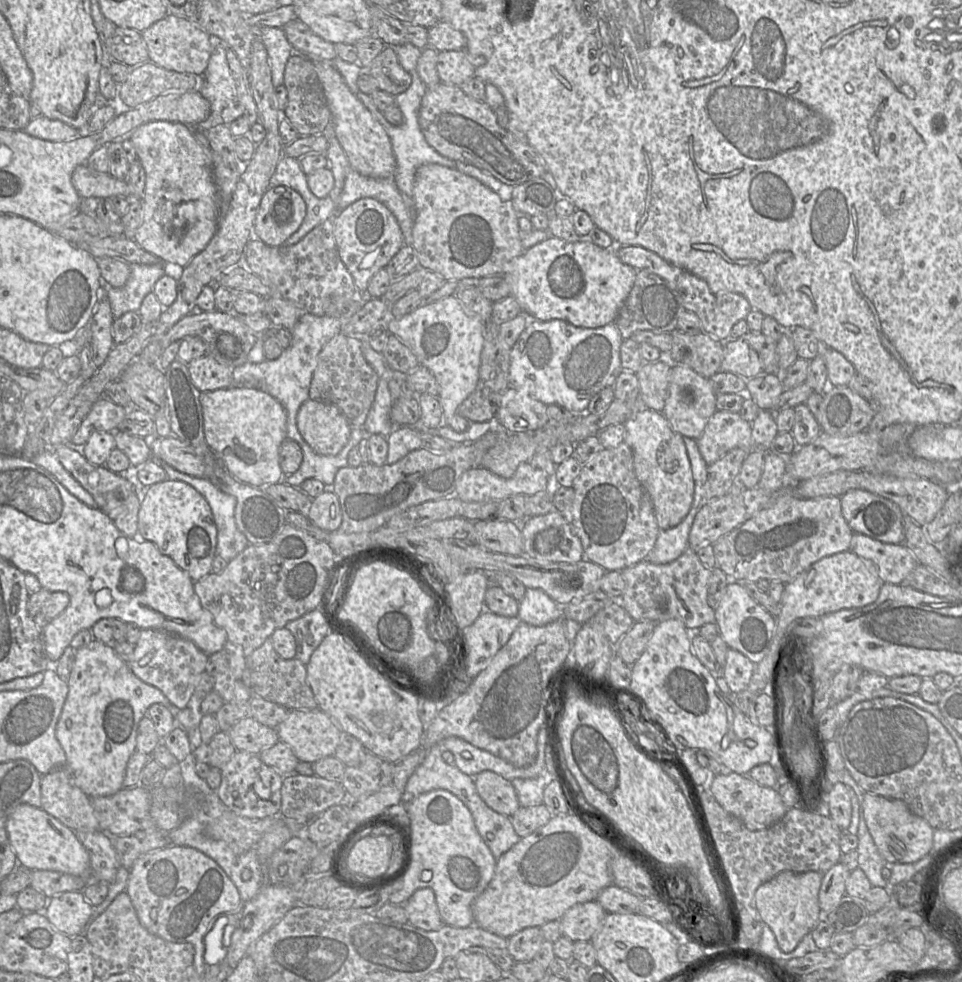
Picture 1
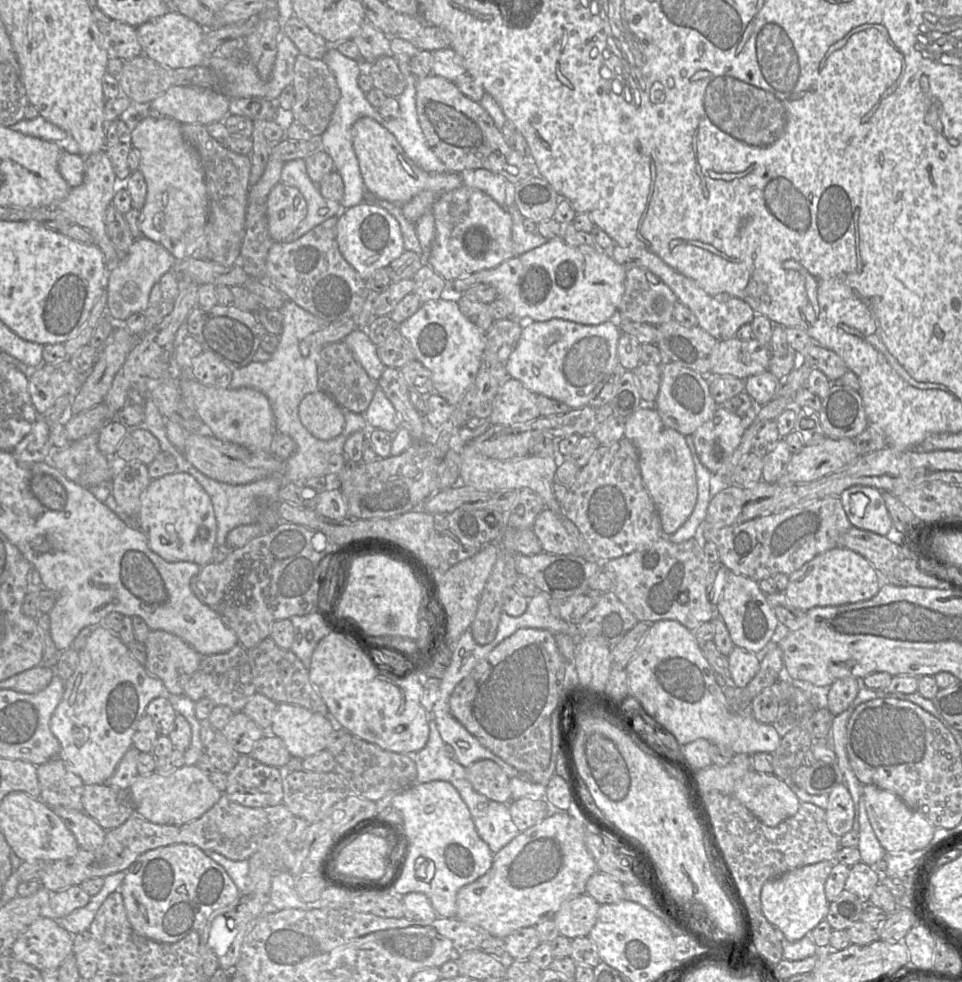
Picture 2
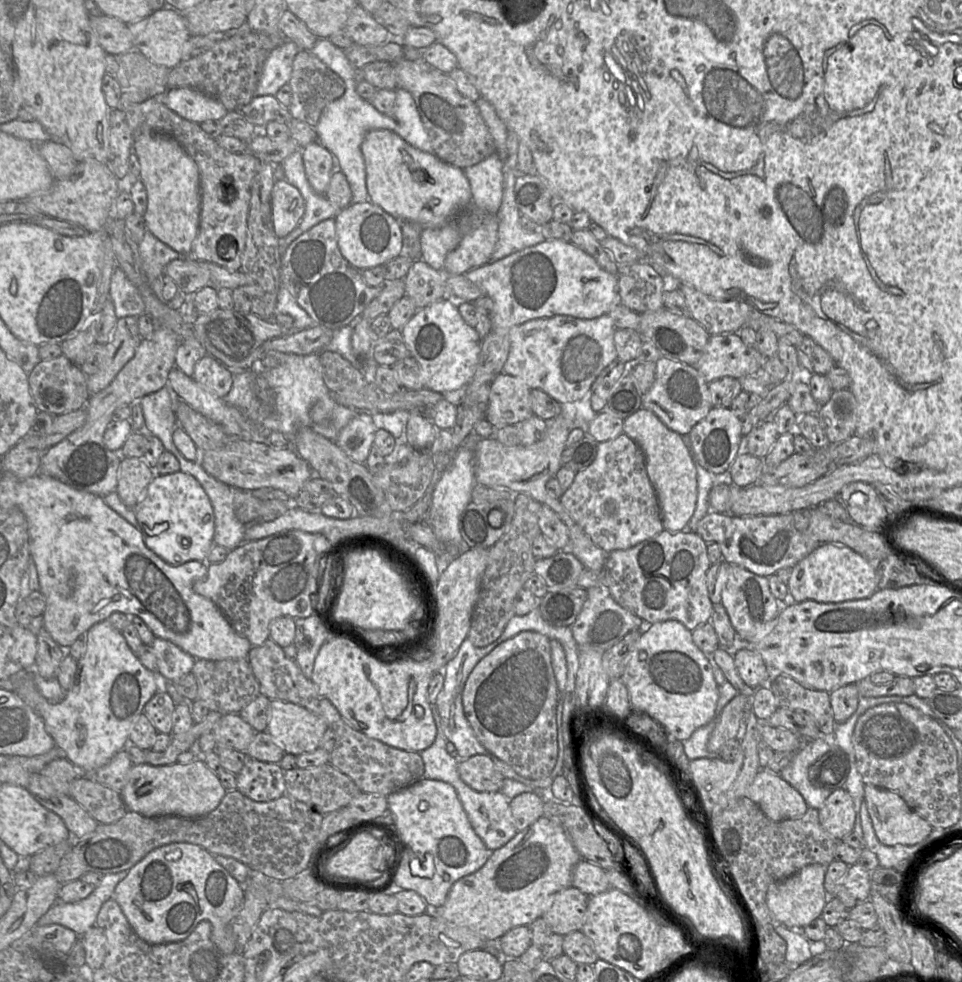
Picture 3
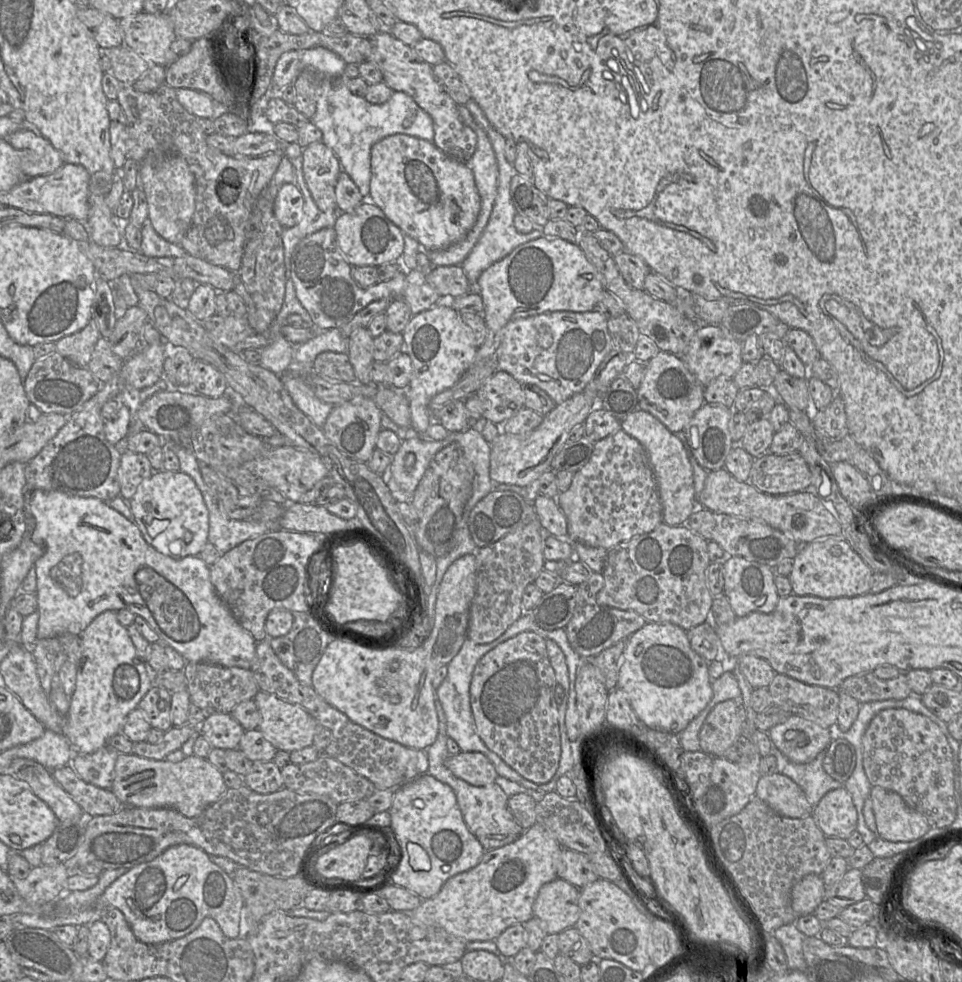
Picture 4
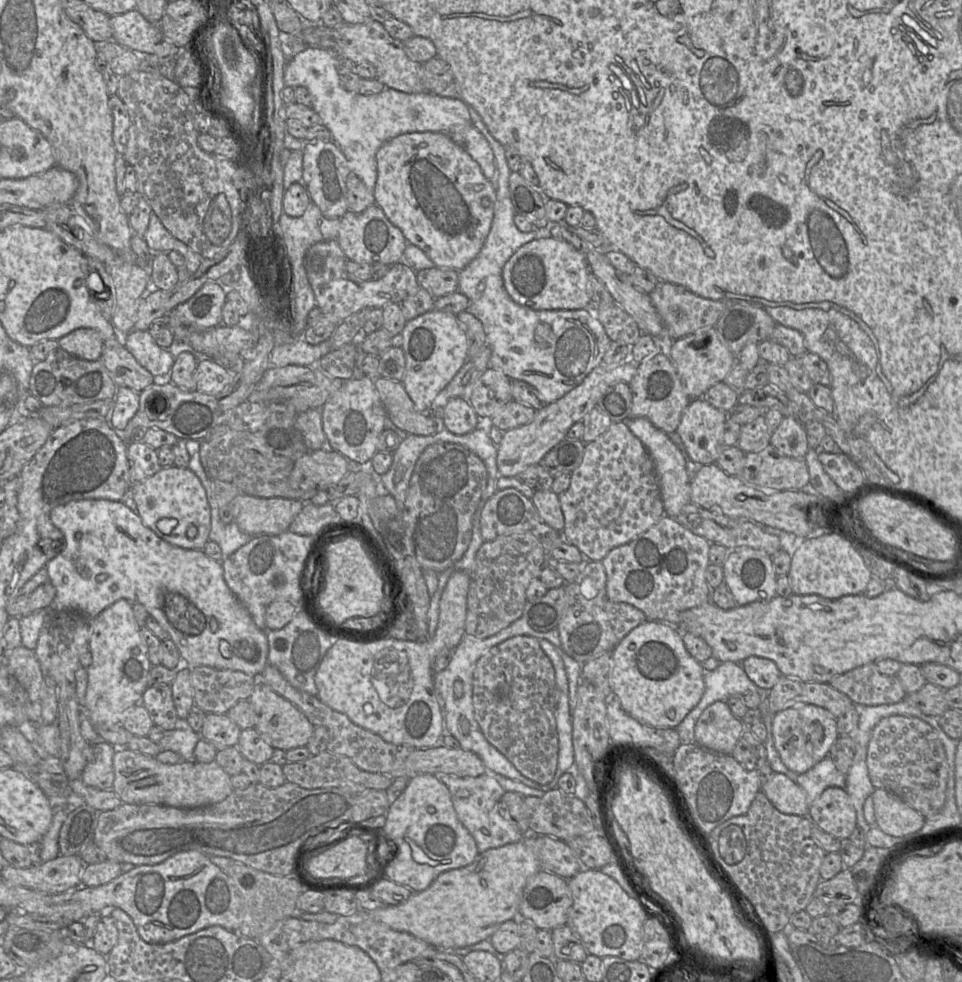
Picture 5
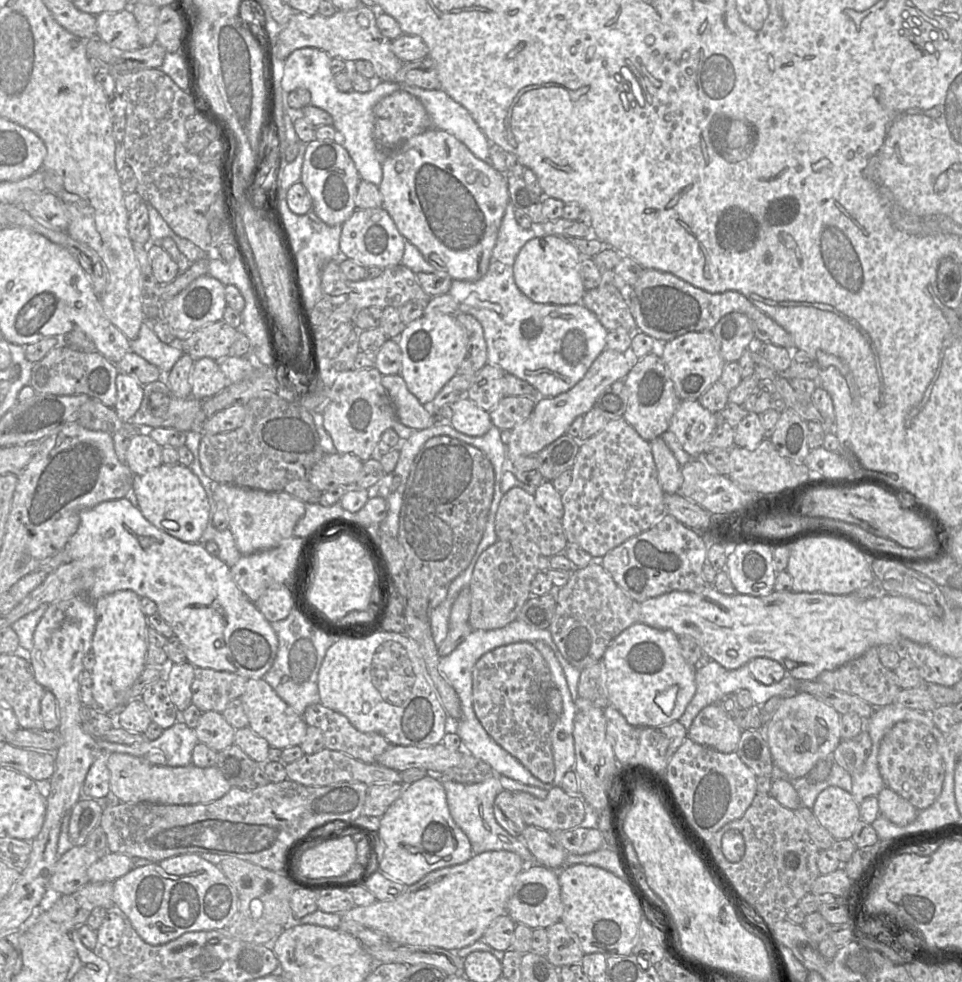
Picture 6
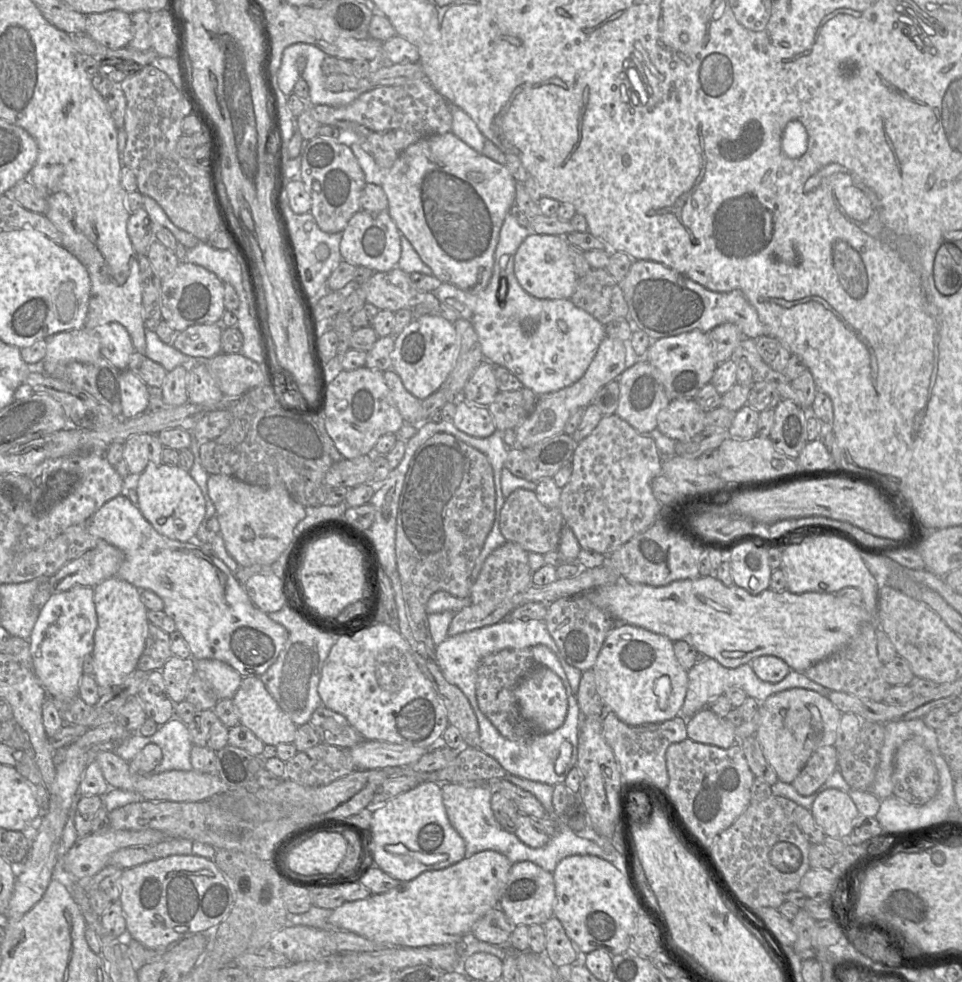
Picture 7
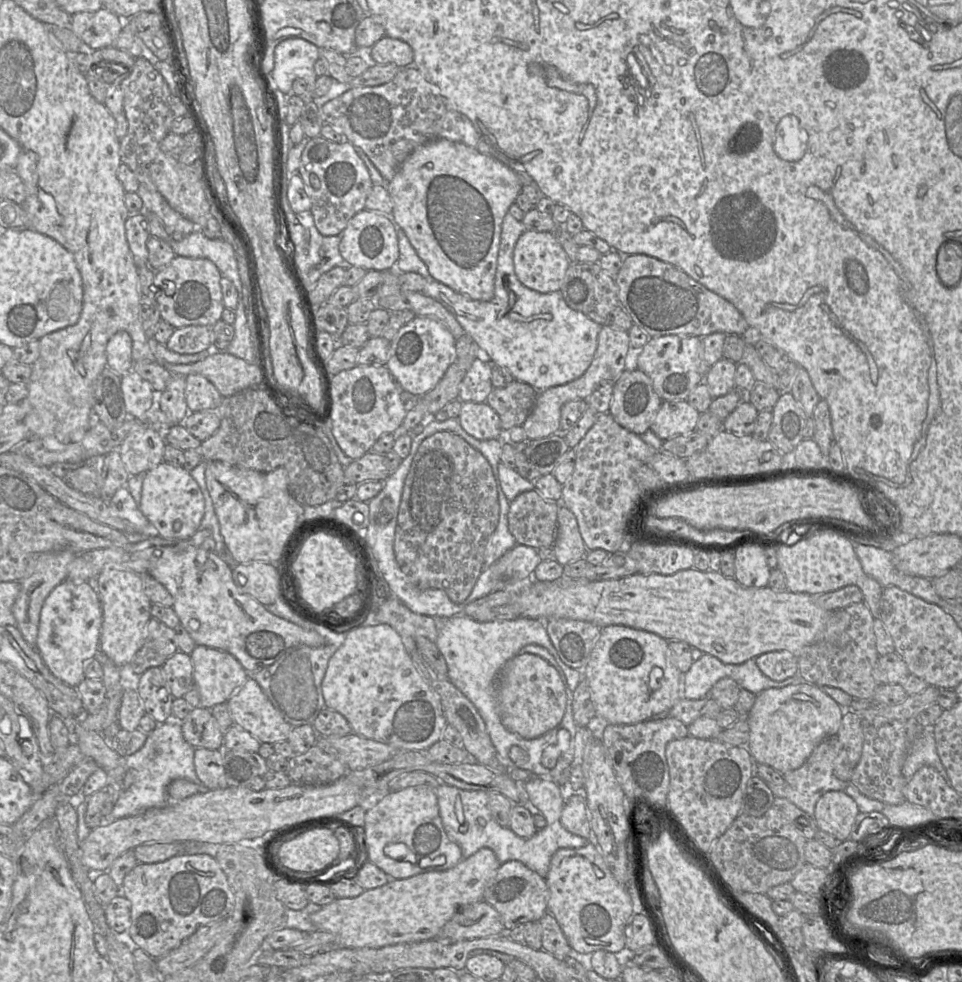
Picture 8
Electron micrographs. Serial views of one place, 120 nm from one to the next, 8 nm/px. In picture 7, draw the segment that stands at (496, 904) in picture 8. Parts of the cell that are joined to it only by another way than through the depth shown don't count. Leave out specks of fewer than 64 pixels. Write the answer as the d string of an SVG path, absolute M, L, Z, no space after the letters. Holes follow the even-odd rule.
M529 861L512 864L498 907L513 926L543 925L553 917L554 903L555 886L552 873Z

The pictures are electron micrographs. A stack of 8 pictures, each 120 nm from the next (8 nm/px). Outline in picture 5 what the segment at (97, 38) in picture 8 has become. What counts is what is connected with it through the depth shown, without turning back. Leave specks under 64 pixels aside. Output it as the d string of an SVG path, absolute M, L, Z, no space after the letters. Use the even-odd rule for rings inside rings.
M137 9L110 17L113 38L119 44L148 56L164 36L159 24L149 22Z

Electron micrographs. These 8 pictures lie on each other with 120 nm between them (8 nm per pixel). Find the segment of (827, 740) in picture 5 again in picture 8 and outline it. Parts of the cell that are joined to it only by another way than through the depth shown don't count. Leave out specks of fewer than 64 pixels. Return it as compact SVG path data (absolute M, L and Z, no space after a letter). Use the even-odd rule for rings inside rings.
M811 683L766 689L756 696L753 707L744 716L750 729L746 747L755 764L767 765L783 775L800 768L823 740L837 735L844 711Z

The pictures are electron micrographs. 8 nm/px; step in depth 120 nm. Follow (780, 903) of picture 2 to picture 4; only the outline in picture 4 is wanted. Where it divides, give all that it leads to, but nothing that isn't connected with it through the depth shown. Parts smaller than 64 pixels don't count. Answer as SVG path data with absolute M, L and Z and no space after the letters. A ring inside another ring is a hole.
M808 874L791 889L791 907L796 917L813 914L824 900L825 885L821 875Z

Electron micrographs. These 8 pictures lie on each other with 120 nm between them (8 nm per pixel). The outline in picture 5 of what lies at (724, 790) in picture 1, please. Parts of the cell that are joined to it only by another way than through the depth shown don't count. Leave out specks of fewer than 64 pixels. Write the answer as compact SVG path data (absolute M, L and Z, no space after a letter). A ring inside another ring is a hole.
M773 772L761 792L782 814L808 816L806 792L786 775Z

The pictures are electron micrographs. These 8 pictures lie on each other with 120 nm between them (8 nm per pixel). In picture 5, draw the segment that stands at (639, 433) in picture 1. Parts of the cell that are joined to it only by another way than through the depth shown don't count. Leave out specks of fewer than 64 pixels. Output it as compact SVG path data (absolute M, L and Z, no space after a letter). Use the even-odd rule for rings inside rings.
M630 417L624 422L626 422L630 431L643 443L653 460L665 515L676 518L681 509L686 504L691 503L690 478L686 470L684 456L671 441L668 434L655 427L648 419Z

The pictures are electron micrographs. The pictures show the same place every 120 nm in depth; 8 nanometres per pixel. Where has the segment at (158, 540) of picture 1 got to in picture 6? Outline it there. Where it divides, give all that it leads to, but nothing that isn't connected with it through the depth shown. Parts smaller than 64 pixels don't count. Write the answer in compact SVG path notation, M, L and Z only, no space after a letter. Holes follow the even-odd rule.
M164 464L148 470L143 475L134 475L133 492L136 495L142 515L158 530L186 543L197 543L208 524L210 505L199 478L189 467Z

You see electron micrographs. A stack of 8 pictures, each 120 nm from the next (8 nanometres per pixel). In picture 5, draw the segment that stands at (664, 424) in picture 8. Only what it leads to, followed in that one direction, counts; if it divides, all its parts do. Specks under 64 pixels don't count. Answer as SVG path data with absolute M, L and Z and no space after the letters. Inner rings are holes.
M702 398L692 399L676 429L689 458L698 465L713 464L723 448L722 436L727 412Z

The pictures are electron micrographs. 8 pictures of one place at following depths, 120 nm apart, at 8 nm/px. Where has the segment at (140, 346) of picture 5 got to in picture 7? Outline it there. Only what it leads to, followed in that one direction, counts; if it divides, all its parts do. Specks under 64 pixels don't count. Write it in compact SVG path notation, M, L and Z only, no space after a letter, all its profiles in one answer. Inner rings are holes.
M145 329L145 341L146 350L144 355L162 365L167 372L180 365L189 367L197 363L204 363L204 360L209 359L183 354L172 344L162 342L155 330Z

